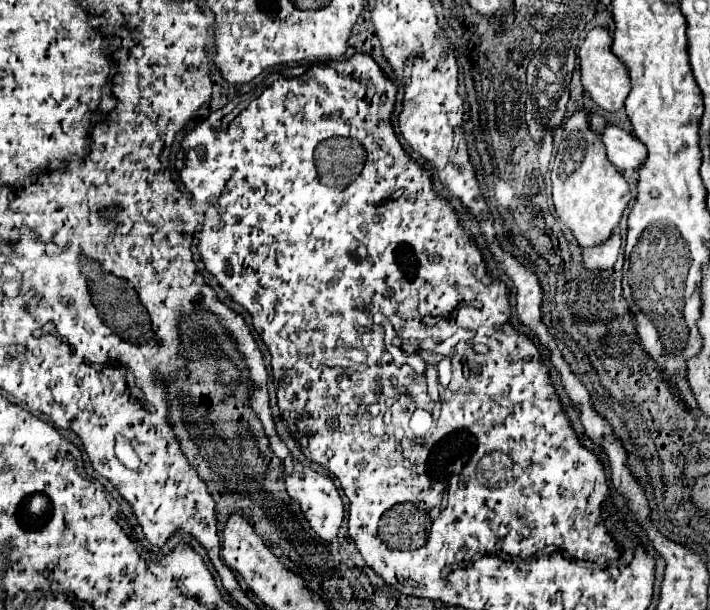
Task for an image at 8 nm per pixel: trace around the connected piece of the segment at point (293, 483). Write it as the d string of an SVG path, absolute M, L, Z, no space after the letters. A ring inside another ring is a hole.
M306 468L306 476L294 472L286 476L286 490L302 506L302 514L314 532L328 542L336 542L338 528L344 520L344 504L334 482Z

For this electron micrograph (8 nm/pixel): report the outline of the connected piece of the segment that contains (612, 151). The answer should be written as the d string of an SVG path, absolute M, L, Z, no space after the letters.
M608 124L600 134L600 140L606 148L608 160L618 170L636 170L646 158L646 148L636 140L634 134L622 130L620 126Z

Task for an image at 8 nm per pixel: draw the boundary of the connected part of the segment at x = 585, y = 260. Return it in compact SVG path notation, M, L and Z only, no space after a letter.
M614 232L604 244L582 250L582 264L588 272L612 270L616 264L618 250L620 250L620 236L618 236L618 232Z

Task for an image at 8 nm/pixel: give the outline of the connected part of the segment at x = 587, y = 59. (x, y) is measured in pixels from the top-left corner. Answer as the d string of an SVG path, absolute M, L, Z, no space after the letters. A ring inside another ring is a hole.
M594 28L586 34L582 46L580 46L580 74L582 74L582 86L590 94L590 98L608 112L616 112L624 106L624 100L630 92L630 80L628 72L622 66L622 62L612 54L612 36L606 28Z

